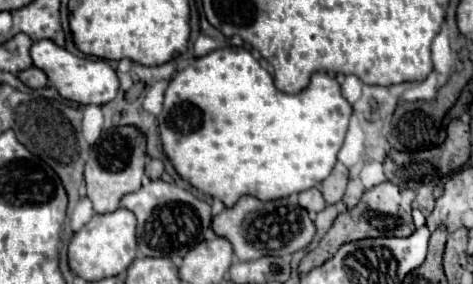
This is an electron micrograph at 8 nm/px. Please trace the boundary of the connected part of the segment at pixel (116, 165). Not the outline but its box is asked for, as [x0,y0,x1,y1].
[85,125,145,213]

